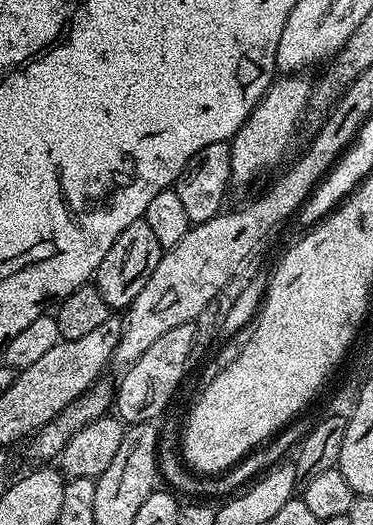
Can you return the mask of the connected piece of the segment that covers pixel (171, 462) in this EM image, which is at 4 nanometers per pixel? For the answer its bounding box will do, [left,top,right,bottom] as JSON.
[158,401,315,499]

